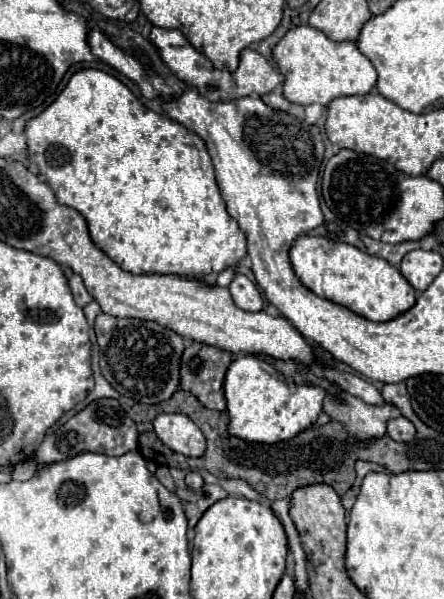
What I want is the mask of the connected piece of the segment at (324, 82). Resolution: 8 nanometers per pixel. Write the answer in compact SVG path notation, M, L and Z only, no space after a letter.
M310 25L290 29L272 49L272 57L278 71L284 75L284 97L298 105L328 105L336 97L366 95L378 79L370 59L366 59L366 55L362 55L352 41L336 43Z

